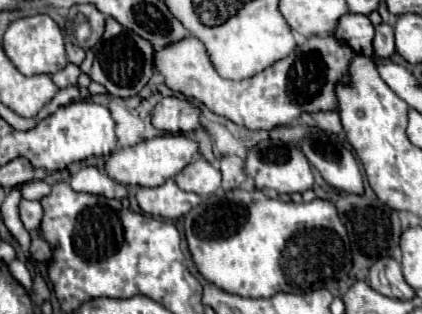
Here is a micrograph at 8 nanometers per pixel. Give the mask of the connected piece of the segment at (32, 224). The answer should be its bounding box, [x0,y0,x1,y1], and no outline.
[19,200,43,234]

